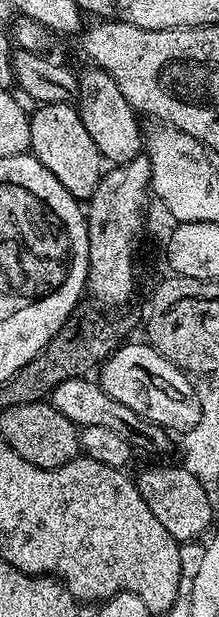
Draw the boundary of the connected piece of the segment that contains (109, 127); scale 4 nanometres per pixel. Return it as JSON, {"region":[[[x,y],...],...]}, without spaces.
{"region":[[[88,66],[85,72],[79,73],[79,77],[78,111],[82,118],[82,126],[86,126],[94,146],[98,146],[101,157],[109,165],[115,166],[130,162],[141,155],[142,128],[140,132],[140,124],[136,121],[138,113],[130,106],[130,102],[126,102],[122,90],[118,90],[118,82],[114,82],[109,72],[95,66]]]}

